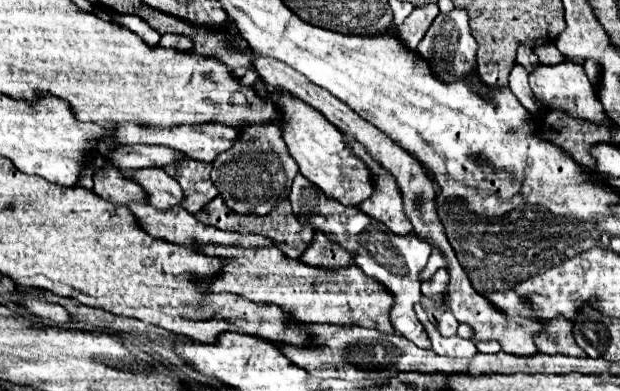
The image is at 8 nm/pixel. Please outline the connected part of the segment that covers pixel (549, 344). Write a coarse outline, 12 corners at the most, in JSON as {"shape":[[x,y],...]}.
{"shape":[[551,320],[535,336],[539,352],[555,356],[587,354],[573,338],[569,320]]}

